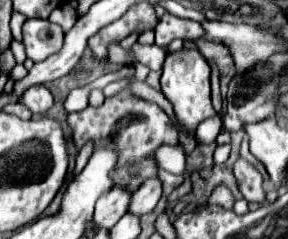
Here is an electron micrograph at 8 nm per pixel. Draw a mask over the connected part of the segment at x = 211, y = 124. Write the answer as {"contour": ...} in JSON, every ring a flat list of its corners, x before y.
{"contour":[[216,114,214,117,202,121,195,133,197,145,210,144,214,142,221,132,222,117]]}

